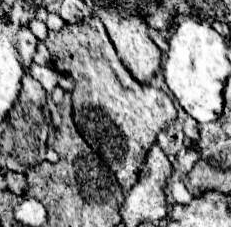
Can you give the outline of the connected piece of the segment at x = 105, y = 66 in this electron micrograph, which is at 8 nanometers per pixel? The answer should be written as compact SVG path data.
M92 17L86 29L80 25L76 33L68 29L48 31L44 45L52 55L52 67L60 73L70 73L74 79L74 123L80 135L114 171L120 187L130 189L138 179L138 171L148 149L156 141L156 135L176 119L176 107L180 109L164 80L162 64L168 57L167 53L162 53L161 69L156 72L149 85L140 85L122 65L98 17Z

